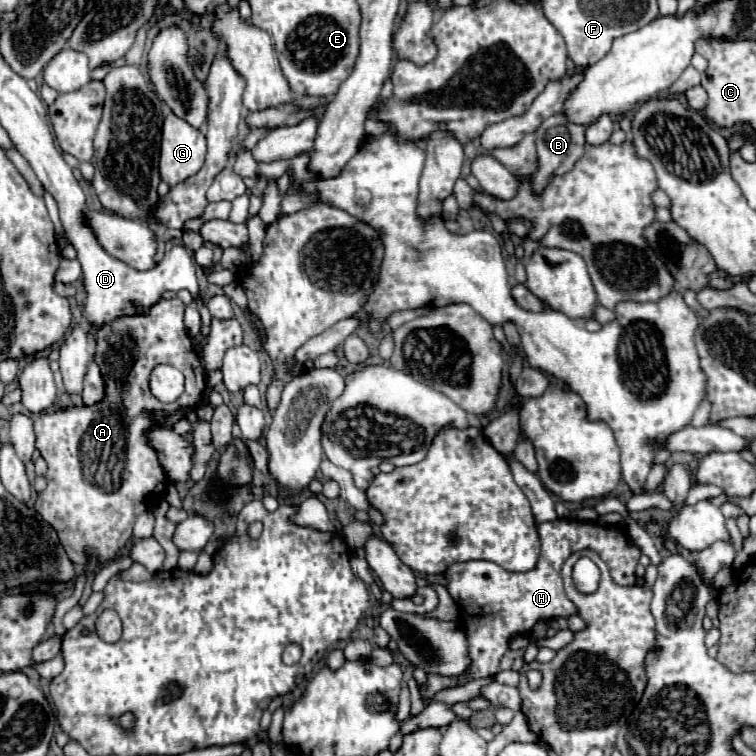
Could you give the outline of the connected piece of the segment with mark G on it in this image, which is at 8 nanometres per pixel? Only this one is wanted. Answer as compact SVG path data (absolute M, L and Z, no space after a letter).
M169 113L163 121L163 141L159 159L161 179L169 187L175 187L177 183L195 175L203 167L205 153L205 135L199 133L195 127L187 125L183 119Z

